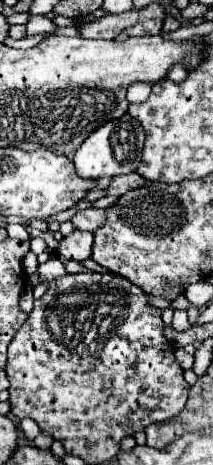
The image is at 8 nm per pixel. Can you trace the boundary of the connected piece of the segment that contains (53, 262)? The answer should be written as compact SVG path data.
M53 255L47 263L39 265L39 275L41 275L41 281L47 281L47 279L51 281L51 279L67 275L67 269L65 269L65 263Z

